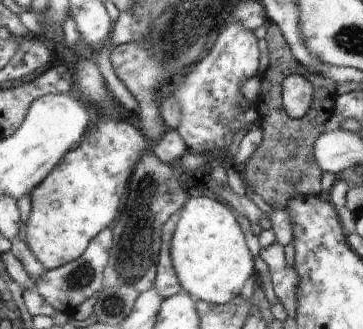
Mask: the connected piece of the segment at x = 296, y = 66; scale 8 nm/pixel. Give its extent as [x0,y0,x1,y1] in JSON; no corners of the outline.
[244,22,336,210]

